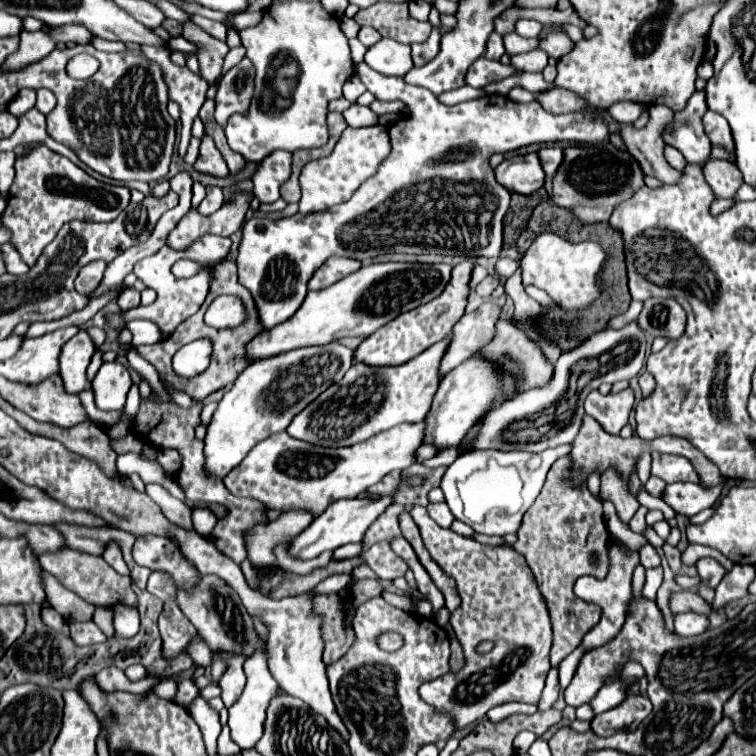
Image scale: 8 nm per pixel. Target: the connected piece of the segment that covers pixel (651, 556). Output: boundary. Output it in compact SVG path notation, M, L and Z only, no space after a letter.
M647 544L647 546L643 546L641 550L639 550L639 554L641 554L641 566L647 570L647 568L657 568L661 564L660 556L657 556L657 552L655 552L655 548L651 546L651 544Z

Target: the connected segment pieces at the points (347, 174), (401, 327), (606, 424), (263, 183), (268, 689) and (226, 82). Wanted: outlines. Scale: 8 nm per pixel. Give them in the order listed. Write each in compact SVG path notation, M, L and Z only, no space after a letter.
M386 113L378 115L379 121L375 126L345 128L345 132L341 134L337 146L333 148L333 152L329 156L307 162L299 176L299 184L301 184L301 192L303 192L303 196L299 200L299 212L311 214L311 212L319 212L319 210L325 210L329 206L349 200L353 196L353 192L367 178L371 178L377 172L377 168L385 160L385 156L389 156L391 140L389 140L387 127L396 122L400 116L401 113Z
M469 260L459 262L453 268L453 272L451 272L453 276L451 276L451 280L445 286L441 296L437 296L435 300L431 300L431 302L411 310L411 312L397 316L395 320L391 320L389 324L385 324L377 332L373 332L369 338L365 338L357 346L353 360L367 364L367 366L399 366L399 364L409 362L411 358L415 358L423 350L427 350L431 344L443 340L451 332L453 324L465 312L465 304L467 304L467 296L469 296L467 284L469 284L469 278L471 278L471 268L473 268L473 264Z
M593 390L585 400L585 412L593 416L601 428L609 434L619 434L627 424L629 412L633 408L633 390L621 390L617 394L603 396L599 390Z
M277 150L271 156L263 158L257 164L255 172L263 172L261 176L253 174L253 194L261 204L271 204L279 200L279 186L291 176L291 152Z
M261 648L257 652L253 652L251 658L245 660L243 670L247 674L247 686L245 686L241 698L229 708L229 728L231 728L231 738L235 740L235 744L239 744L241 748L253 748L263 734L265 712L267 712L267 706L269 706L269 700L275 696L279 686L273 680L269 668L267 668L265 652Z
M243 58L237 66L233 66L219 84L215 102L215 120L225 126L233 114L245 114L251 106L255 90L255 66L249 58Z

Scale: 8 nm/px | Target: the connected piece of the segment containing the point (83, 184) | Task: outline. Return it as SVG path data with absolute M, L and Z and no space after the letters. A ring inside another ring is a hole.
M35 146L15 160L15 180L9 188L7 208L1 214L1 226L11 232L9 242L31 268L63 224L69 220L109 222L117 218L127 204L129 188L99 182L65 156L47 146Z

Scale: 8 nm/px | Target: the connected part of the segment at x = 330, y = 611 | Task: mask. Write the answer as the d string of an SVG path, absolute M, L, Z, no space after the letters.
M337 594L313 596L313 612L321 616L321 638L325 642L323 664L337 662L353 644L353 630L345 628L343 606Z

